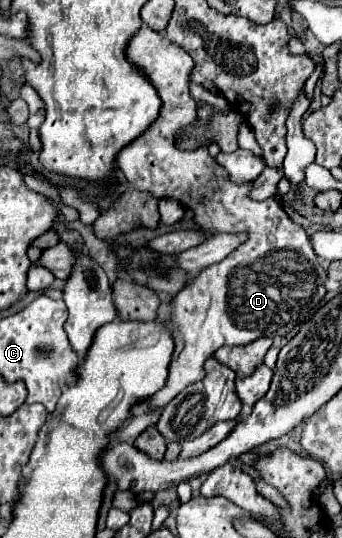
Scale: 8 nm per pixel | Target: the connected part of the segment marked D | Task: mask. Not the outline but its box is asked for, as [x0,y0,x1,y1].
[116,25,326,411]

